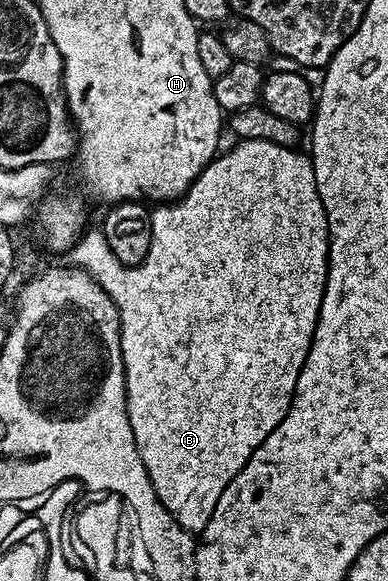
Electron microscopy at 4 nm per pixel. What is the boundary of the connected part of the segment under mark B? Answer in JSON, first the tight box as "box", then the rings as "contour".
{"box":[69,140,327,535],"contour":[[[240,140],[235,144],[237,145],[233,146],[228,153],[220,152],[218,156],[212,159],[201,171],[201,175],[197,180],[187,188],[187,192],[182,197],[178,198],[174,203],[156,204],[150,210],[151,242],[149,243],[149,255],[145,255],[145,259],[140,265],[126,265],[125,263],[121,263],[121,259],[113,257],[107,246],[106,239],[103,237],[102,232],[99,231],[95,231],[95,233],[91,233],[91,231],[84,232],[83,236],[69,250],[69,256],[71,256],[70,264],[76,269],[83,269],[94,281],[97,281],[102,289],[111,296],[113,303],[117,307],[117,311],[119,312],[121,355],[123,356],[125,387],[127,388],[129,427],[133,427],[133,439],[137,443],[137,451],[141,455],[141,463],[145,463],[145,471],[153,483],[153,491],[157,495],[157,499],[165,507],[165,511],[169,511],[169,515],[173,515],[173,519],[177,519],[179,526],[186,533],[192,535],[198,535],[203,532],[204,527],[209,523],[209,519],[217,507],[217,499],[221,499],[221,491],[225,491],[225,487],[229,487],[229,483],[237,475],[237,471],[241,471],[241,467],[245,467],[245,463],[249,463],[253,451],[257,451],[257,447],[261,447],[261,443],[265,443],[267,436],[279,426],[281,419],[285,419],[285,415],[291,409],[291,401],[295,398],[297,379],[301,375],[301,367],[305,367],[305,359],[311,350],[313,335],[317,327],[317,319],[321,311],[321,299],[325,295],[325,287],[327,286],[327,216],[325,215],[325,207],[321,203],[321,195],[317,191],[317,179],[311,166],[310,156],[306,152],[303,152],[304,154],[298,153],[300,151],[298,148],[287,148],[273,142]]]}

